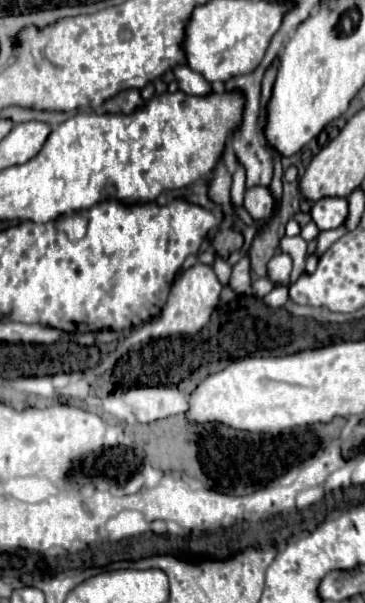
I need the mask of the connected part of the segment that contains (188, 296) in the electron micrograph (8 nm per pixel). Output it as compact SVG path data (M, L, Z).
M197 263L189 269L185 269L173 283L169 299L161 311L161 315L147 323L143 327L143 331L147 331L147 339L153 337L171 337L171 335L193 335L199 329L203 329L203 325L209 321L213 309L219 303L219 293L221 293L221 283L213 271L211 265L203 265Z

